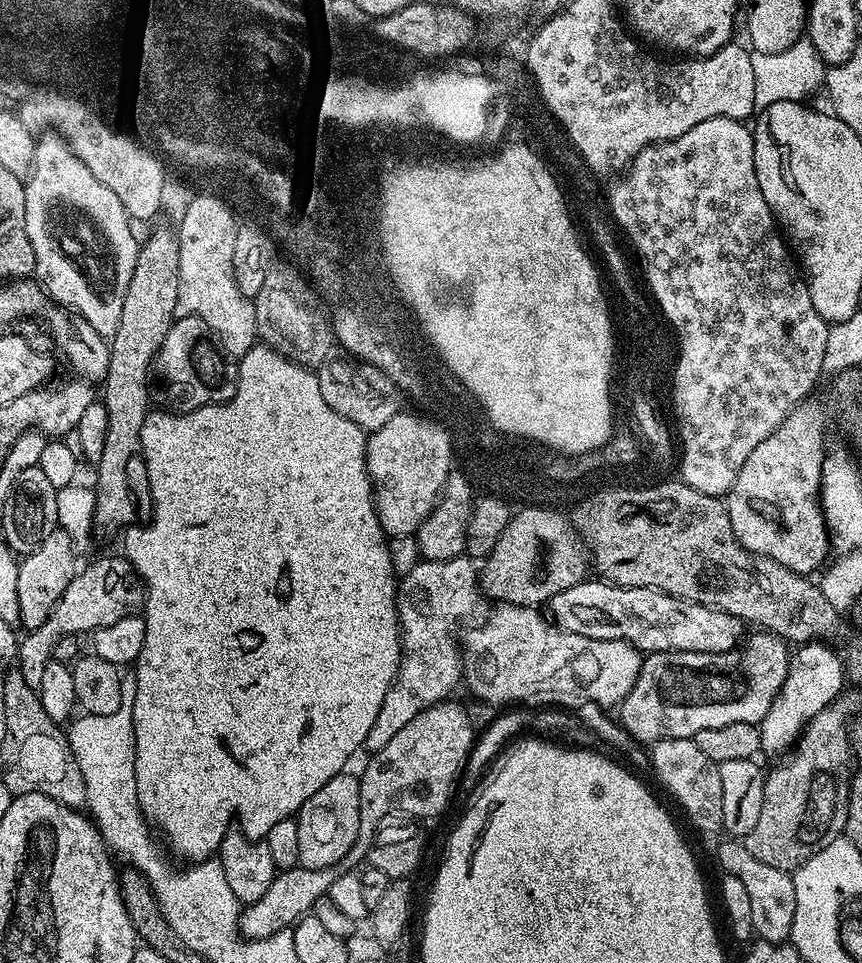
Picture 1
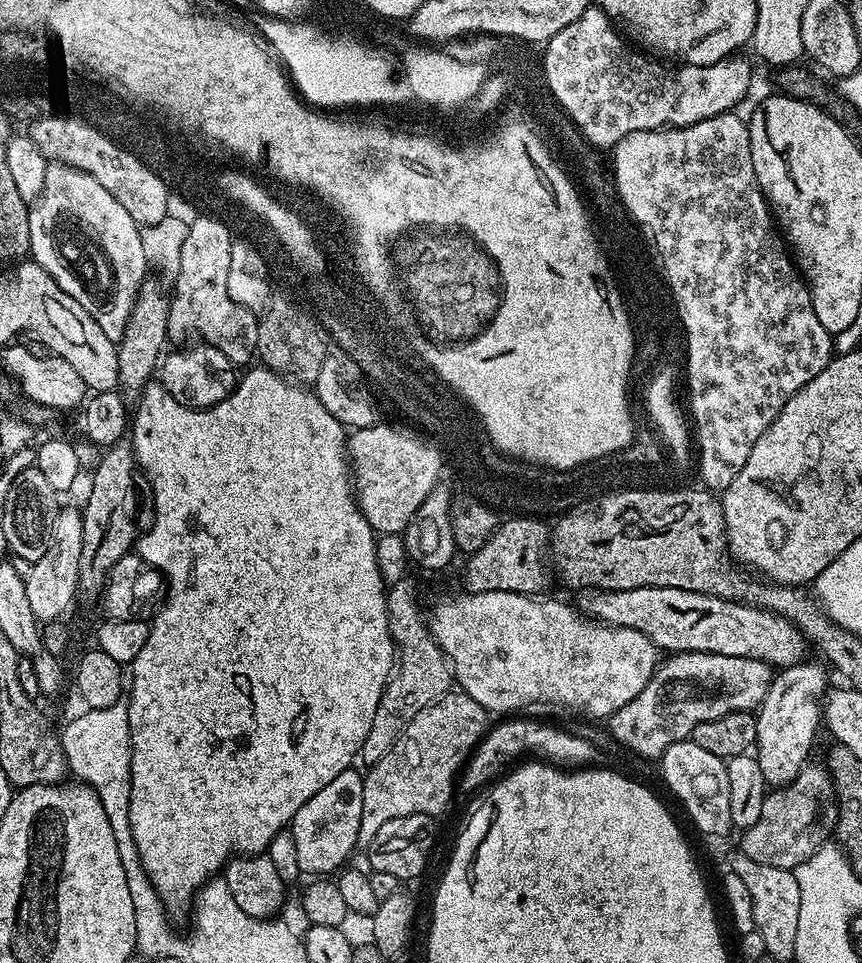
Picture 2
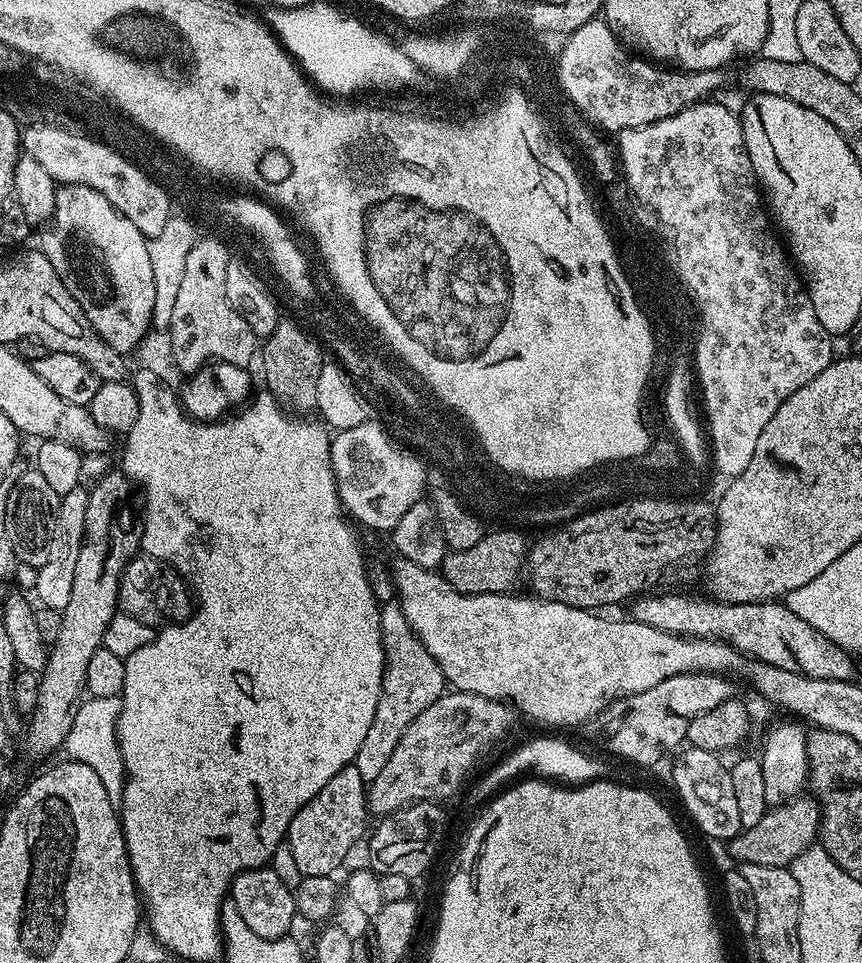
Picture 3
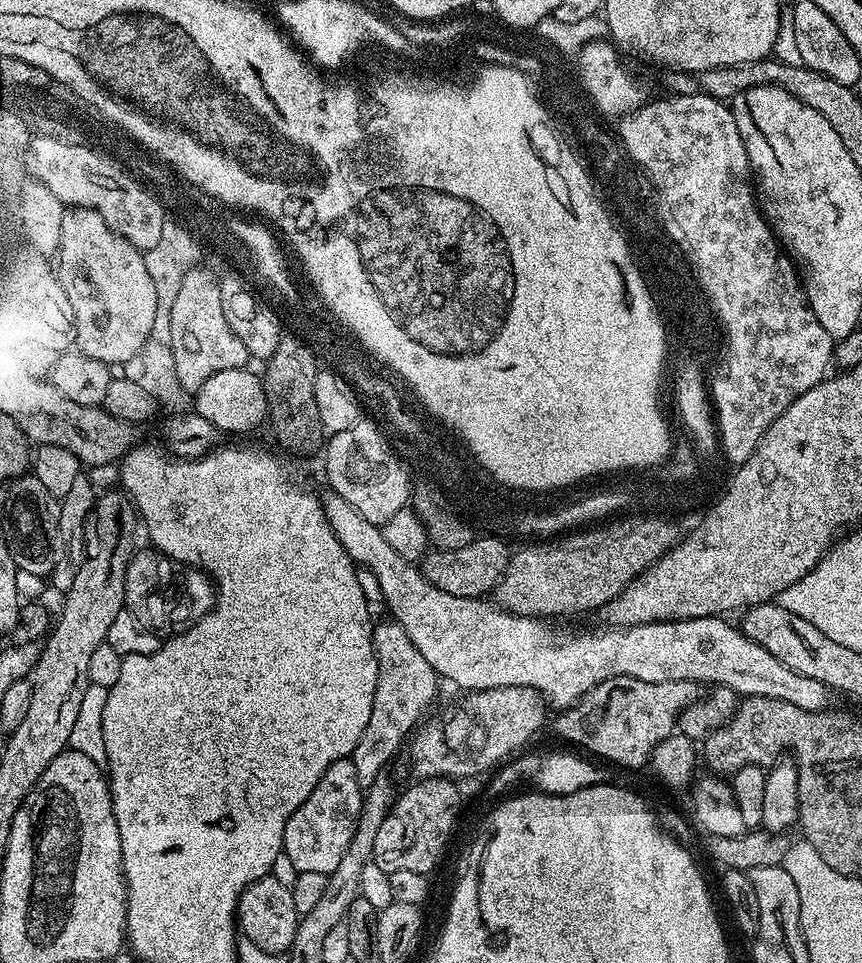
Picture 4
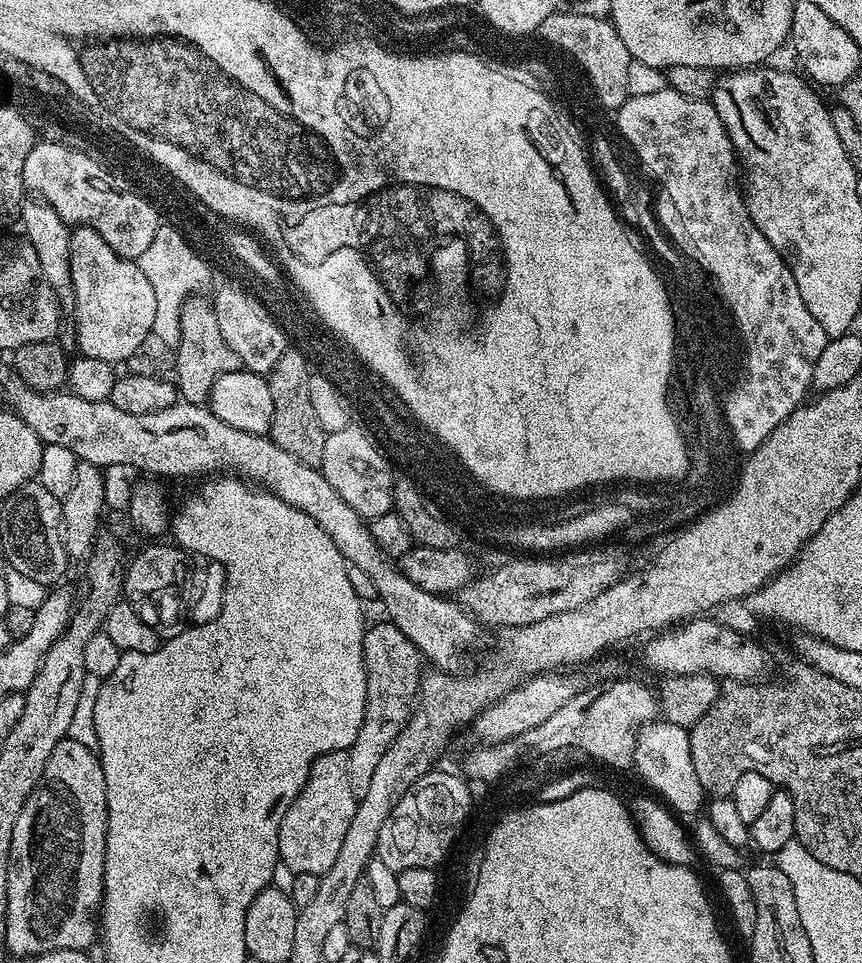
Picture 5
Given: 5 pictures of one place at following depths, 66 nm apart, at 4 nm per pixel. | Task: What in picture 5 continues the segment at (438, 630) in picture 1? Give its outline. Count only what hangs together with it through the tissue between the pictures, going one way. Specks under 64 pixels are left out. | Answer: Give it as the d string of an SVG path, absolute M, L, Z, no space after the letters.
M391 622L376 624L364 633L364 669L366 670L366 710L362 730L358 738L346 750L346 767L350 778L350 790L359 798L366 794L370 778L378 766L382 754L390 750L390 742L398 738L400 729L412 717L412 709L417 707L422 679L422 657L420 651Z

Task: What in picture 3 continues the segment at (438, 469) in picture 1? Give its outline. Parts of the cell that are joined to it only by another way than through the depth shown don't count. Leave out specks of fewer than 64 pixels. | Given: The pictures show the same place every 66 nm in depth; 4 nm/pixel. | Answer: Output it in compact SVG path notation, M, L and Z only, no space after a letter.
M369 422L337 431L330 440L330 462L345 513L357 525L365 524L376 532L391 533L402 514L425 495L424 483L428 480L425 461L415 451L397 443L383 423Z

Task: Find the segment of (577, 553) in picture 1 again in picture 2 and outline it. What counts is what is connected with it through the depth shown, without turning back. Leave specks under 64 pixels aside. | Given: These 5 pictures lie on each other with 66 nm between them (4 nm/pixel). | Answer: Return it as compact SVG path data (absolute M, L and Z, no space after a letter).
M516 514L513 520L497 523L496 533L482 547L467 557L468 565L464 568L464 588L470 592L489 592L506 590L507 592L527 592L540 594L545 591L550 576L550 528L543 519L535 515Z

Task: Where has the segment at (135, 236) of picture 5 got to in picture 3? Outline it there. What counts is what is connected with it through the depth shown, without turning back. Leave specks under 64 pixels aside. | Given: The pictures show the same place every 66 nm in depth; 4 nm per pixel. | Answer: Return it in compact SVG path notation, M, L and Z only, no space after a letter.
M38 123L23 129L22 148L34 162L46 169L57 185L81 184L101 192L123 216L138 226L144 237L156 237L166 227L167 201L161 181L142 171L103 140L79 131Z

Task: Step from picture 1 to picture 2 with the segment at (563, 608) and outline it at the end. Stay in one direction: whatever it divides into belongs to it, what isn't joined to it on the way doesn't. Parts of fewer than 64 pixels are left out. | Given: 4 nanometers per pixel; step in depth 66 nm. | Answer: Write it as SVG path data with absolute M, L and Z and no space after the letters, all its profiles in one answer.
M635 588L621 592L588 590L578 603L583 615L613 628L638 630L650 638L656 647L668 654L709 652L715 656L754 658L766 662L773 669L789 668L805 663L809 641L786 618L710 594L677 588Z

